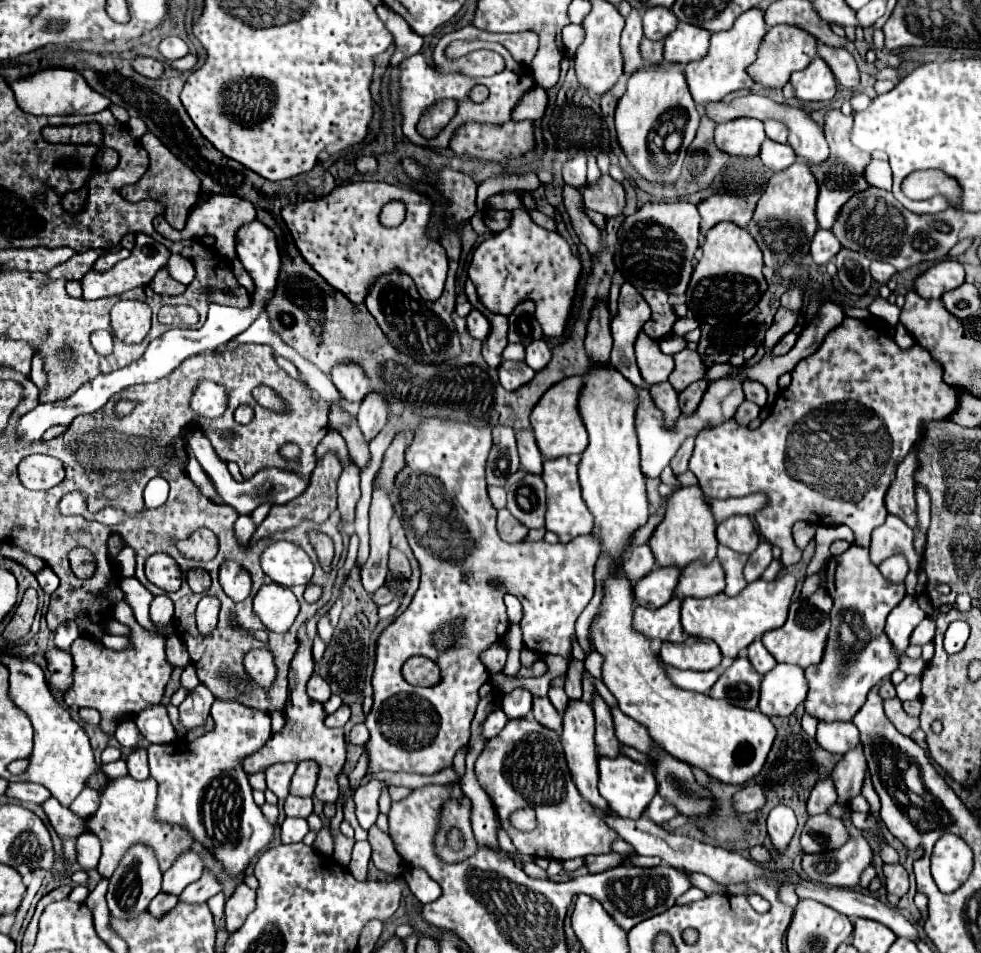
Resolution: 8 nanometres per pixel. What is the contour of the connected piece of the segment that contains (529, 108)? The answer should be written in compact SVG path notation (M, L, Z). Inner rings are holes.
M535 86L533 92L529 92L525 96L525 100L521 102L521 106L517 106L513 110L513 120L539 120L543 118L545 110L547 110L547 92L541 86Z

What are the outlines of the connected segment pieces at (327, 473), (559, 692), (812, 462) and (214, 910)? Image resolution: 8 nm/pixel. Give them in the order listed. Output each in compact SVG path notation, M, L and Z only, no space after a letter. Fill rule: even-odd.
M332 452L326 454L320 461L317 462L315 469L312 472L310 478L309 488L295 500L287 502L287 504L275 504L269 512L269 516L257 526L257 532L253 536L253 540L249 544L255 544L257 540L265 538L265 536L271 536L275 532L283 532L287 528L293 528L297 526L303 518L309 518L313 522L323 522L329 518L329 514L337 509L337 480L342 472L343 468L338 460L337 456Z
M551 686L551 690L549 690L549 700L551 700L551 704L555 706L555 710L557 710L559 714L565 712L567 702L569 702L565 690L563 690L563 688L555 688L555 686Z
M845 318L835 330L831 330L823 344L819 346L819 350L811 356L807 356L805 360L801 360L793 372L791 372L793 380L791 384L777 396L775 400L775 406L773 406L773 412L769 414L769 418L755 430L751 430L749 426L743 426L739 424L735 418L729 418L725 420L723 424L719 426L707 426L703 428L699 434L697 434L697 440L695 440L695 450L693 450L693 456L689 460L689 470L697 476L699 480L699 486L703 488L703 492L707 492L709 498L717 498L717 500L725 500L725 498L737 498L737 496L747 496L747 494L753 494L753 492L765 492L767 498L769 498L769 506L763 508L761 512L757 512L755 520L759 524L759 532L765 540L769 540L773 546L779 546L781 548L781 562L783 566L791 566L791 564L797 564L801 560L801 550L797 548L797 544L793 542L793 536L791 536L791 528L797 520L805 520L805 522L821 522L823 526L835 526L835 524L845 524L849 526L853 532L855 532L855 544L861 544L861 546L869 546L869 536L873 532L873 528L877 528L881 522L885 522L887 518L887 508L885 508L885 494L891 486L891 482L895 480L895 470L897 470L897 464L909 454L909 450L913 448L913 444L919 440L921 436L921 430L923 430L923 424L931 422L931 420L943 420L947 418L955 404L957 404L957 392L953 386L945 384L943 380L943 368L941 364L925 350L921 348L919 344L907 348L907 350L901 350L895 340L887 334L887 330L879 324L873 324L873 320L857 320L857 318Z
M219 892L217 896L213 896L209 902L209 910L211 910L211 914L213 914L213 918L215 918L215 922L219 922L221 918L223 918L223 908L225 908L225 896Z

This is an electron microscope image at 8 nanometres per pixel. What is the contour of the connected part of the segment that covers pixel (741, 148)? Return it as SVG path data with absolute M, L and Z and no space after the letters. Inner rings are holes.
M735 118L715 128L715 144L731 156L753 158L759 154L761 144L765 142L763 122L755 118Z

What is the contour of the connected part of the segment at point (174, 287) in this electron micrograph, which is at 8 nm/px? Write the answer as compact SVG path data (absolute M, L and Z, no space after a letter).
M161 270L157 272L157 276L153 278L151 282L151 288L157 292L157 294L167 294L167 296L179 296L185 292L185 286L173 278L167 276L167 270Z

